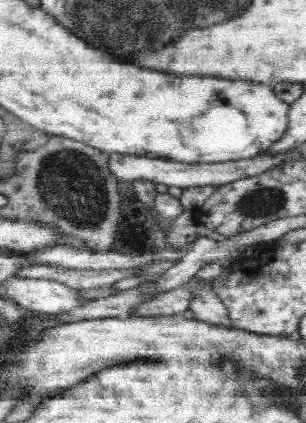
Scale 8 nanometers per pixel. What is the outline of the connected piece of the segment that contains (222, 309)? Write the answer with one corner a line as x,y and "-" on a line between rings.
202,290
200,295
191,302
189,309
193,311
194,319
221,327
235,328
224,303
211,290

